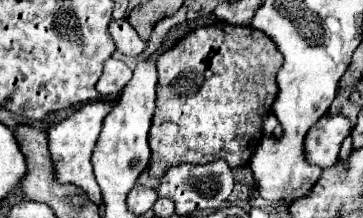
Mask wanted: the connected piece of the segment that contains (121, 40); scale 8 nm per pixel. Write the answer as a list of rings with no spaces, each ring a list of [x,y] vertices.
[[[126,18],[112,20],[108,30],[116,44],[116,50],[126,56],[138,56],[146,48],[146,42],[136,34],[136,30],[130,26],[130,22]]]

